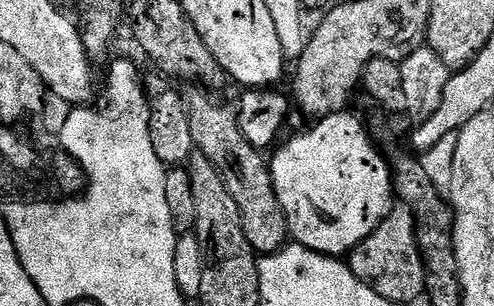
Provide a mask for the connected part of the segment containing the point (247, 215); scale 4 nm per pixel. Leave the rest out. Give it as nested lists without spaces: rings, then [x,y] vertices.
[[[197,86],[184,89],[183,99],[191,126],[193,147],[200,155],[206,156],[215,170],[219,170],[223,186],[227,186],[231,198],[235,198],[235,206],[239,206],[243,234],[247,234],[247,242],[251,242],[253,251],[261,256],[270,256],[272,252],[284,248],[290,239],[287,218],[275,194],[270,161],[261,157],[264,156],[262,149],[251,146],[251,142],[243,138],[241,127],[237,125],[236,111],[220,104],[213,96],[216,95]]]

